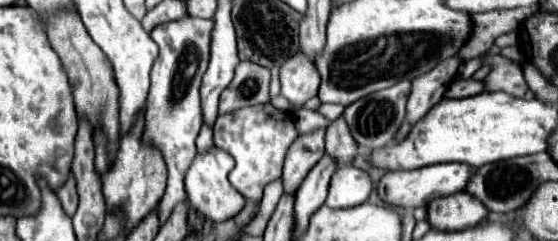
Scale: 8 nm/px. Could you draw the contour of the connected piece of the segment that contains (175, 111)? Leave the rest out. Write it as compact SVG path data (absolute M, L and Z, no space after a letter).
M184 17L180 21L170 21L168 25L156 25L150 37L160 47L160 55L152 69L152 85L148 93L148 107L144 113L144 133L142 143L156 147L168 169L168 185L166 193L158 203L158 219L164 225L174 207L186 201L184 189L184 171L188 169L188 161L192 161L192 153L196 151L196 137L202 127L202 105L200 105L200 83L208 67L210 57L210 19L194 19Z

